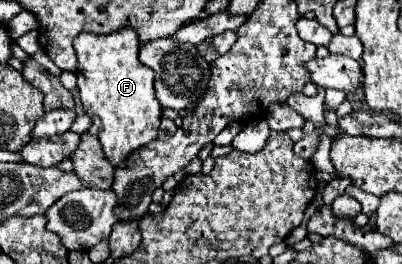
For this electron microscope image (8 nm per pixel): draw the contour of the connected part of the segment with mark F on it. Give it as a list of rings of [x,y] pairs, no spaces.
[[[123,28],[107,36],[83,32],[75,38],[73,46],[79,60],[79,96],[87,116],[91,118],[89,134],[99,138],[101,148],[113,166],[125,164],[131,152],[157,138],[161,124],[161,106],[153,90],[153,72],[137,58],[137,32],[131,28]]]

